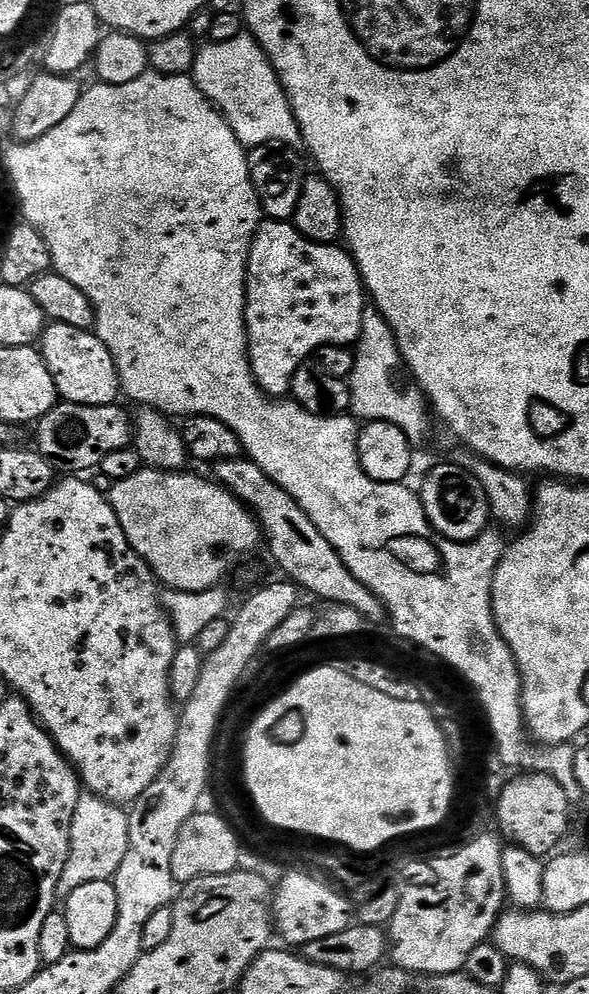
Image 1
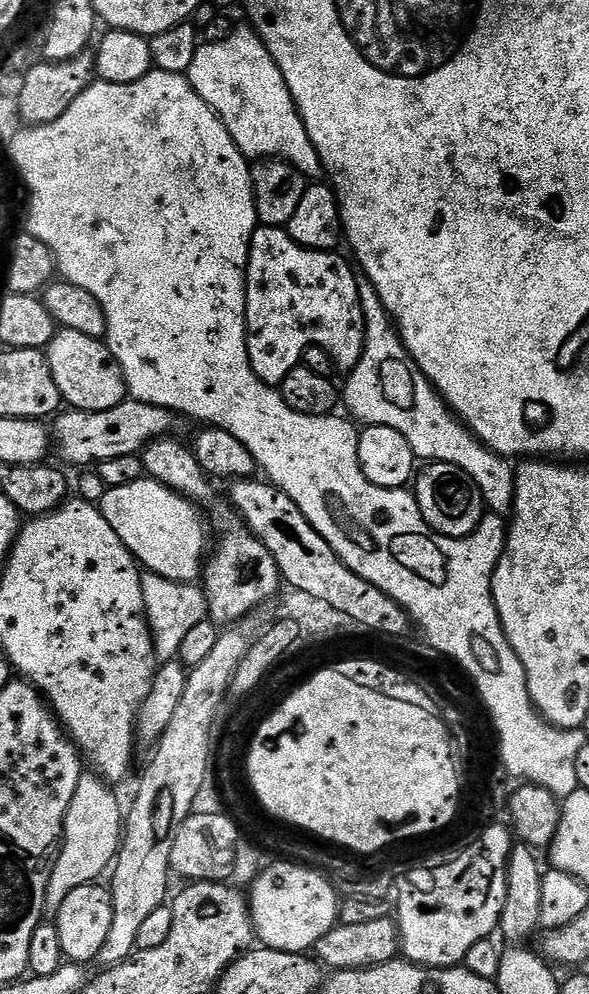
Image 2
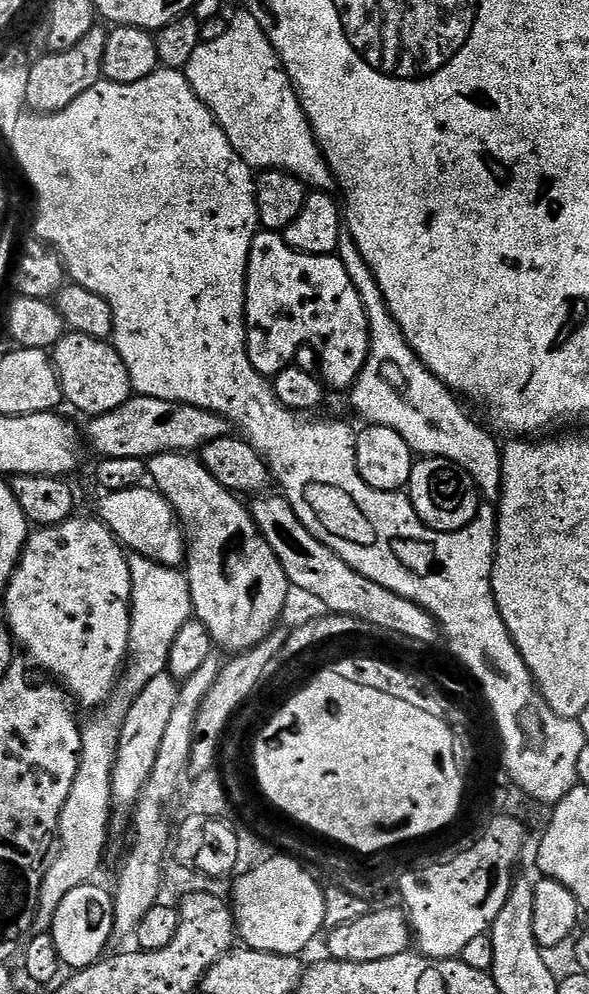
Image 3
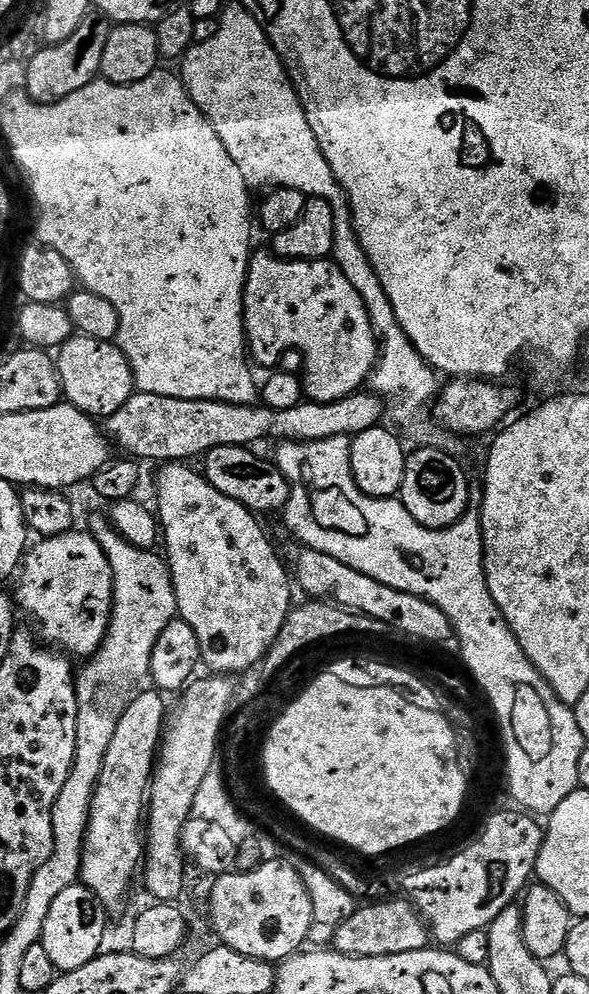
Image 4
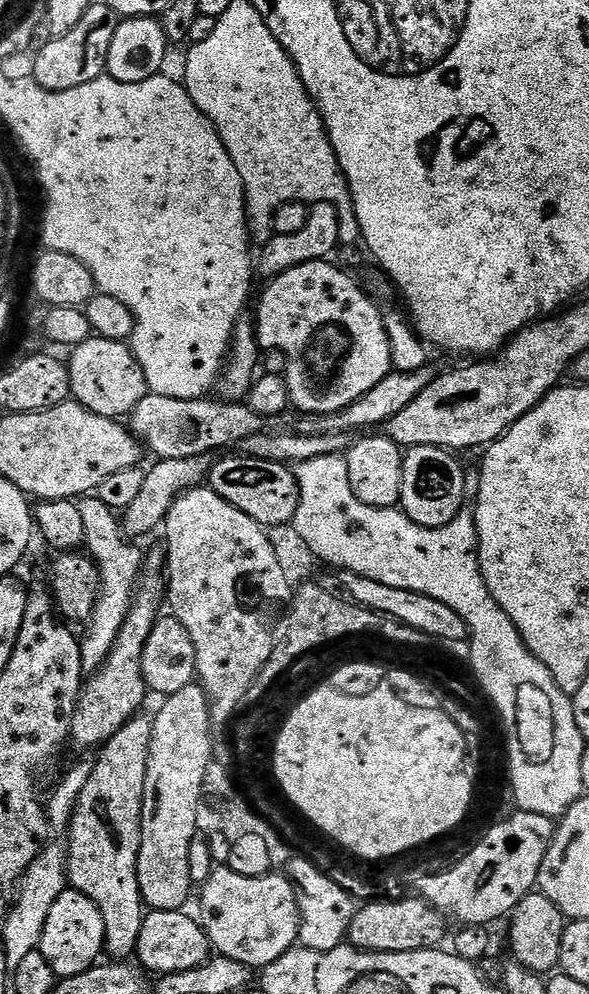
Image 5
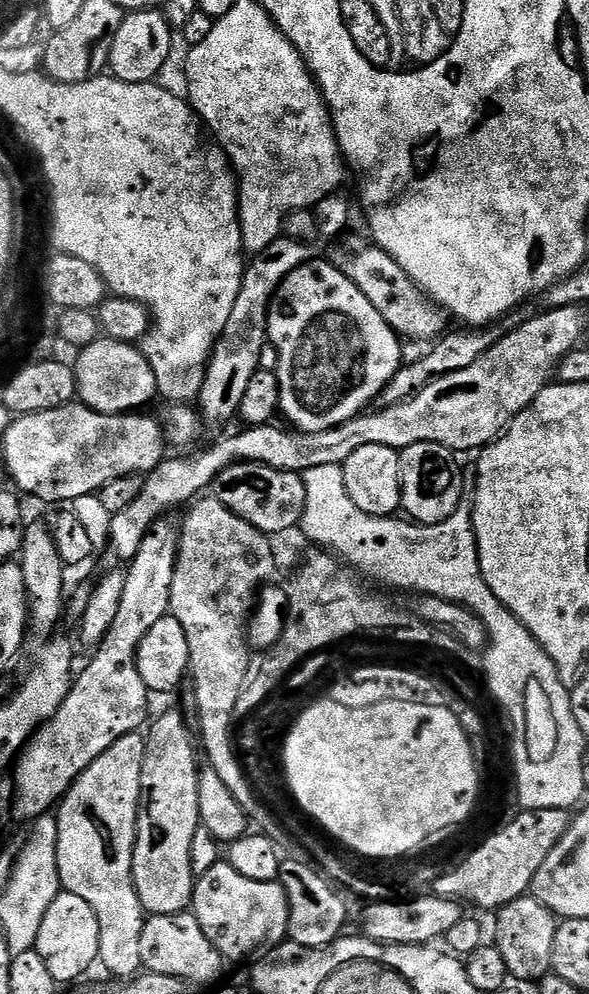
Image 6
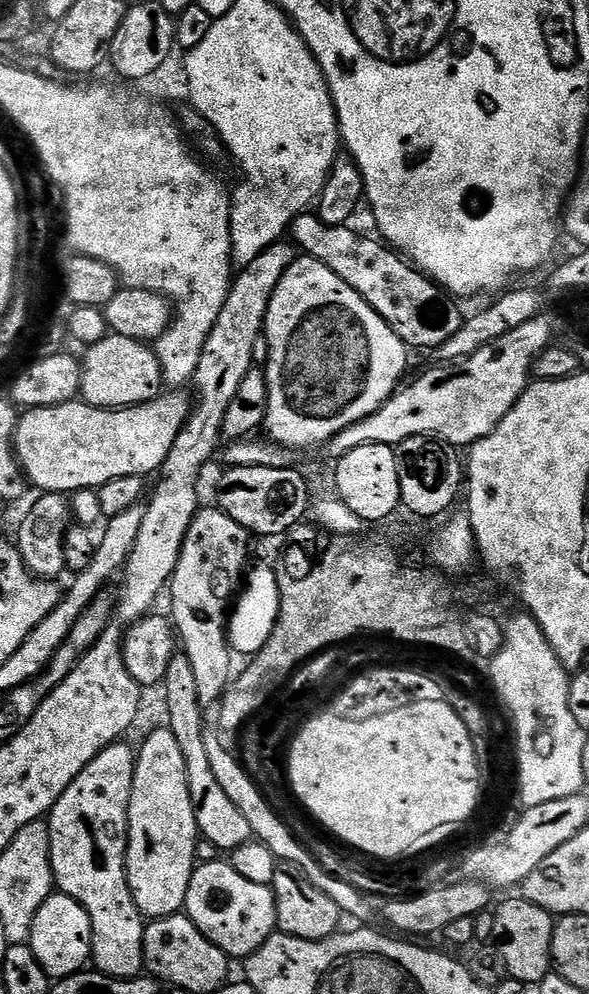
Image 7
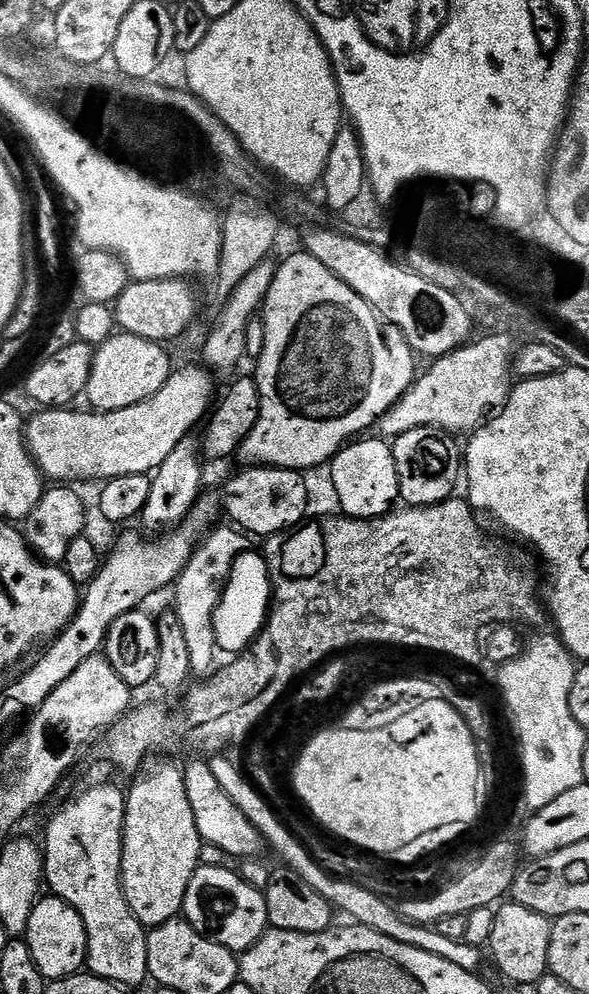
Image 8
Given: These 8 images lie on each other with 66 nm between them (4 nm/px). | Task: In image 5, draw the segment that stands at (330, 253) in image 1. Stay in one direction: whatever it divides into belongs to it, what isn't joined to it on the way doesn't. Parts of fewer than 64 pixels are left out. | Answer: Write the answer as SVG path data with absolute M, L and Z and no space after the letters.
M305 262L271 277L265 284L268 285L260 296L260 305L256 308L256 316L254 315L256 338L260 341L261 349L277 348L280 351L300 352L298 348L302 348L306 336L310 336L310 332L326 320L346 324L354 336L354 352L344 366L346 382L340 384L338 380L322 402L316 392L304 390L304 370L300 364L292 364L288 399L297 413L329 416L340 412L350 406L350 402L362 398L366 390L374 390L374 386L378 386L378 382L382 382L382 378L393 371L392 351L381 309L376 309L375 302L342 269L335 268L332 262Z

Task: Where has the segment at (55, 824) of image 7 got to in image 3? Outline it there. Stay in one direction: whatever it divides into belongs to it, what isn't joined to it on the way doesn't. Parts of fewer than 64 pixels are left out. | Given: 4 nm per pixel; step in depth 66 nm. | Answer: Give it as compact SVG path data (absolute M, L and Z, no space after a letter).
M170 675L154 678L141 692L131 697L124 724L120 727L120 741L116 751L116 761L112 767L112 803L117 809L135 809L140 802L140 795L154 770L154 762L158 762L158 750L162 747L162 738L166 735L166 725L170 723L170 714L174 714L174 706L178 702L180 684Z

